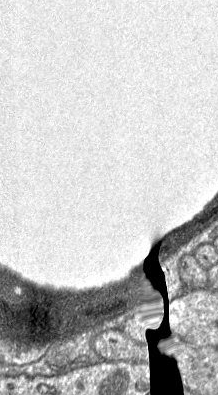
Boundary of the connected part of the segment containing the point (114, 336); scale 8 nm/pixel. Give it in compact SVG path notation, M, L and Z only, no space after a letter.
M121 329L103 331L93 340L95 352L104 361L136 361L138 345Z

